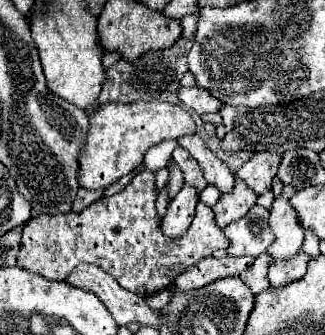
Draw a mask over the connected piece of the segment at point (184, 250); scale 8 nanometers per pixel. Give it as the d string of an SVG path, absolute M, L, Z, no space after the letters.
M143 170L125 190L93 202L79 214L39 214L31 218L21 232L17 266L49 280L65 280L79 262L87 262L109 272L125 290L147 298L169 288L179 274L211 256L213 250L229 248L229 238L217 226L211 206L201 200L189 230L179 238L167 238L161 232L161 218L155 208L157 194L155 172Z

